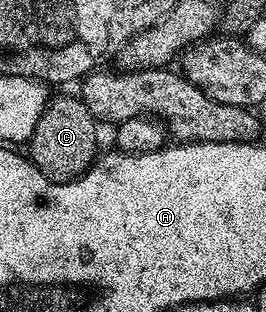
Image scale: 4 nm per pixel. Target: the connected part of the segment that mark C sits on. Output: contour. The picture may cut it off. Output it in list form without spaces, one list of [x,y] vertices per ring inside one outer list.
[[[53,95],[44,108],[42,118],[38,118],[38,126],[34,126],[32,139],[26,145],[27,155],[32,164],[48,180],[65,184],[77,180],[92,167],[98,155],[96,149],[96,127],[98,121],[90,114],[90,110],[79,95]]]

